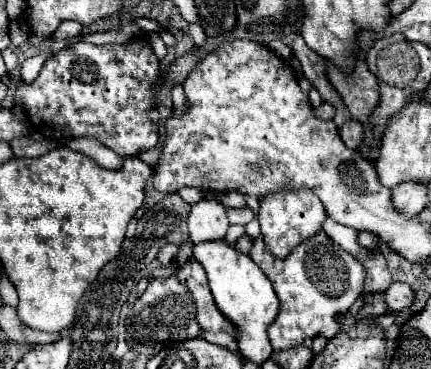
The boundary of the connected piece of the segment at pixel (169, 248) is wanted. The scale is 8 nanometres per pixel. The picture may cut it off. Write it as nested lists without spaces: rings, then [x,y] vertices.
[[[163,245],[161,249],[159,249],[159,255],[157,255],[157,261],[161,263],[161,265],[169,265],[169,263],[173,263],[175,261],[175,257],[177,257],[177,251],[179,251],[179,247],[177,245]]]

